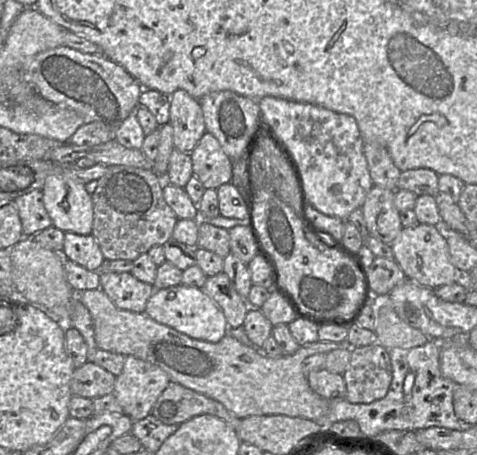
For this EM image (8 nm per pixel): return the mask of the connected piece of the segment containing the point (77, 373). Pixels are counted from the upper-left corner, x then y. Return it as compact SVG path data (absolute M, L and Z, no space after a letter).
M92 361L75 368L71 379L71 392L74 396L90 399L99 398L114 391L116 376Z

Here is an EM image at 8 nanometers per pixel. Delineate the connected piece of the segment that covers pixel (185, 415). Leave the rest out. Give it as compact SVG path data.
M172 381L158 397L150 413L166 425L181 425L204 414L224 420L239 435L242 419L231 414L220 402Z

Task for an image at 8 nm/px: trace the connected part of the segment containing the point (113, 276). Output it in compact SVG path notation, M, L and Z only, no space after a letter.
M100 272L100 289L119 309L136 313L144 313L147 301L156 290L129 272Z

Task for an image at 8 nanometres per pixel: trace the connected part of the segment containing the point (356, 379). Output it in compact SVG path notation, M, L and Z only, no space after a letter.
M379 343L351 348L351 358L342 375L346 401L370 404L384 398L393 377L388 349Z

